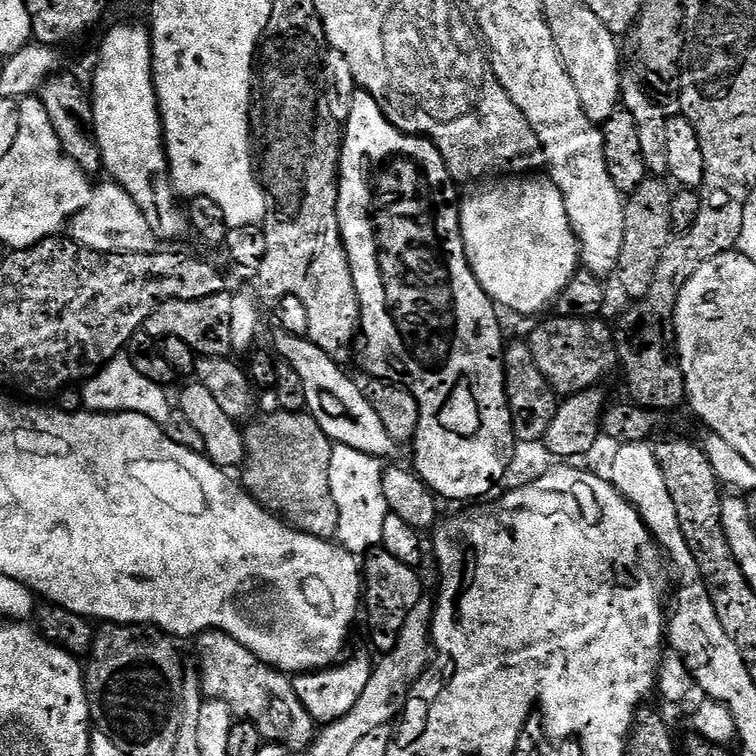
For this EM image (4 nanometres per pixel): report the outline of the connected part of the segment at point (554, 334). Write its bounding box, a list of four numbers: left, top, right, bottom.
[526,315,618,398]

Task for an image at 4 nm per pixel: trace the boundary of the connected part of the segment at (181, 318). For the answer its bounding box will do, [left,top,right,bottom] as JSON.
[143,290,233,357]

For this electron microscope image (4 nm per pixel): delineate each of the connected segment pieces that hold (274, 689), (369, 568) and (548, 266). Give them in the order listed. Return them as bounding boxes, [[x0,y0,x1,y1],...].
[[198,632,318,754],[362,546,422,653],[460,174,582,316]]

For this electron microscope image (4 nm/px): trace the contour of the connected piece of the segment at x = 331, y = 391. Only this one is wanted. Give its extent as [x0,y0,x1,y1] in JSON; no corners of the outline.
[274,334,394,458]

